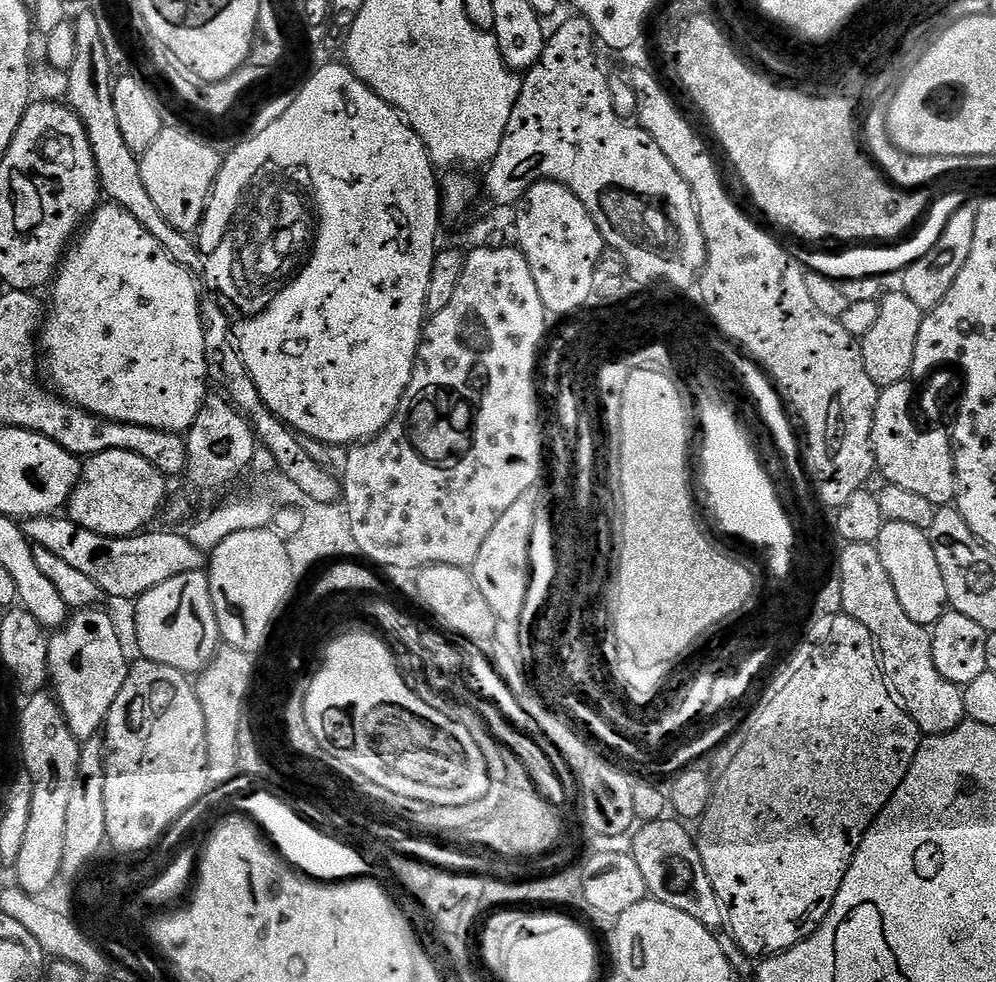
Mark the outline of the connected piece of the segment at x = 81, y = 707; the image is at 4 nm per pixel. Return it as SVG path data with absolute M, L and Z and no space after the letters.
M100 608L81 609L50 639L48 672L54 695L63 710L64 720L76 740L95 739L107 719L130 667L113 620Z

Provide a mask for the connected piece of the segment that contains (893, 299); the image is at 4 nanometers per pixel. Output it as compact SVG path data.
M902 290L881 295L879 301L878 319L870 329L870 334L866 334L860 341L860 349L864 369L866 374L870 374L870 382L874 382L877 388L883 390L912 376L914 346L918 346L918 330L922 330L926 312L911 298L906 298Z

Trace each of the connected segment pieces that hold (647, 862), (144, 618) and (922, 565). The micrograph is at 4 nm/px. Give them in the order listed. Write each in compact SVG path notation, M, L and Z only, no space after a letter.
M671 819L645 822L639 827L641 830L636 830L633 835L631 855L644 876L648 893L653 899L690 915L707 928L723 927L726 914L706 876L703 853L697 839L695 842L681 821Z
M203 571L184 572L170 578L161 585L142 593L135 601L136 606L136 644L140 647L139 655L145 660L153 660L162 666L177 668L185 674L196 674L206 663L204 647L208 644L208 624L213 623L212 598L208 595L208 577Z
M886 522L875 545L882 558L882 566L886 566L886 574L890 574L890 582L894 582L902 610L906 610L914 622L925 626L935 624L949 603L946 582L942 582L942 570L938 570L938 558L934 558L934 546L930 546L927 531L906 522Z

